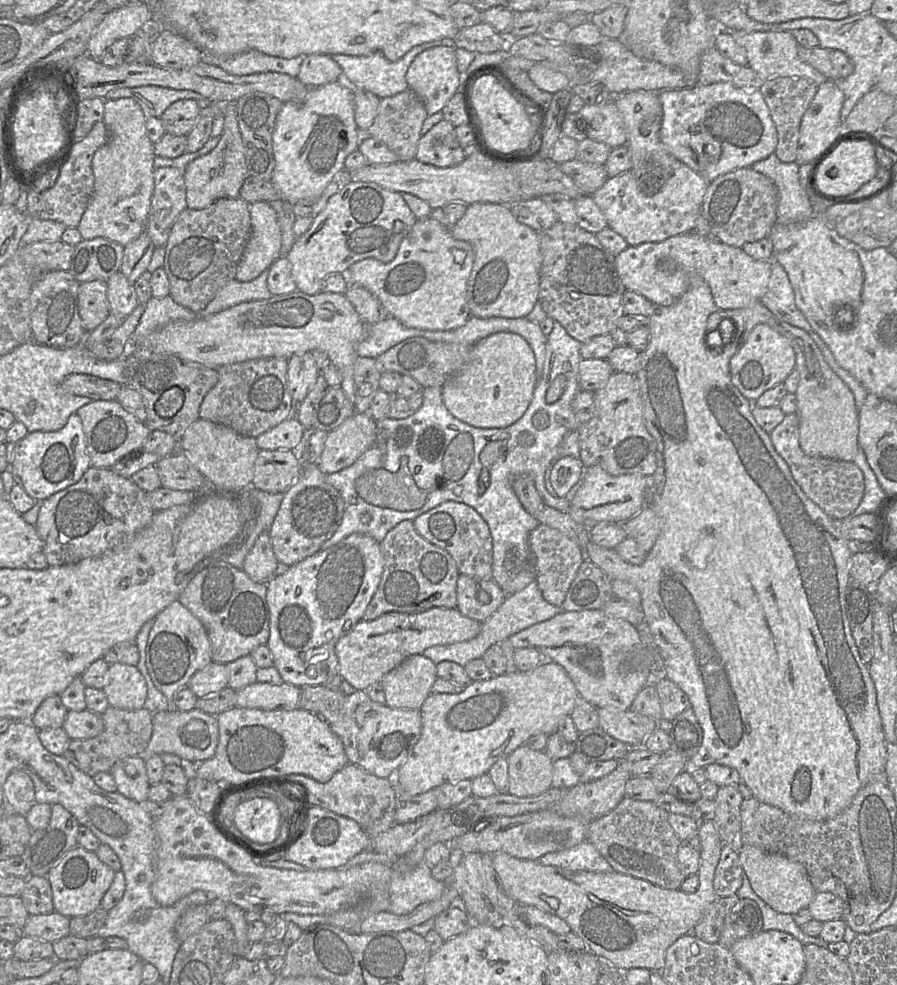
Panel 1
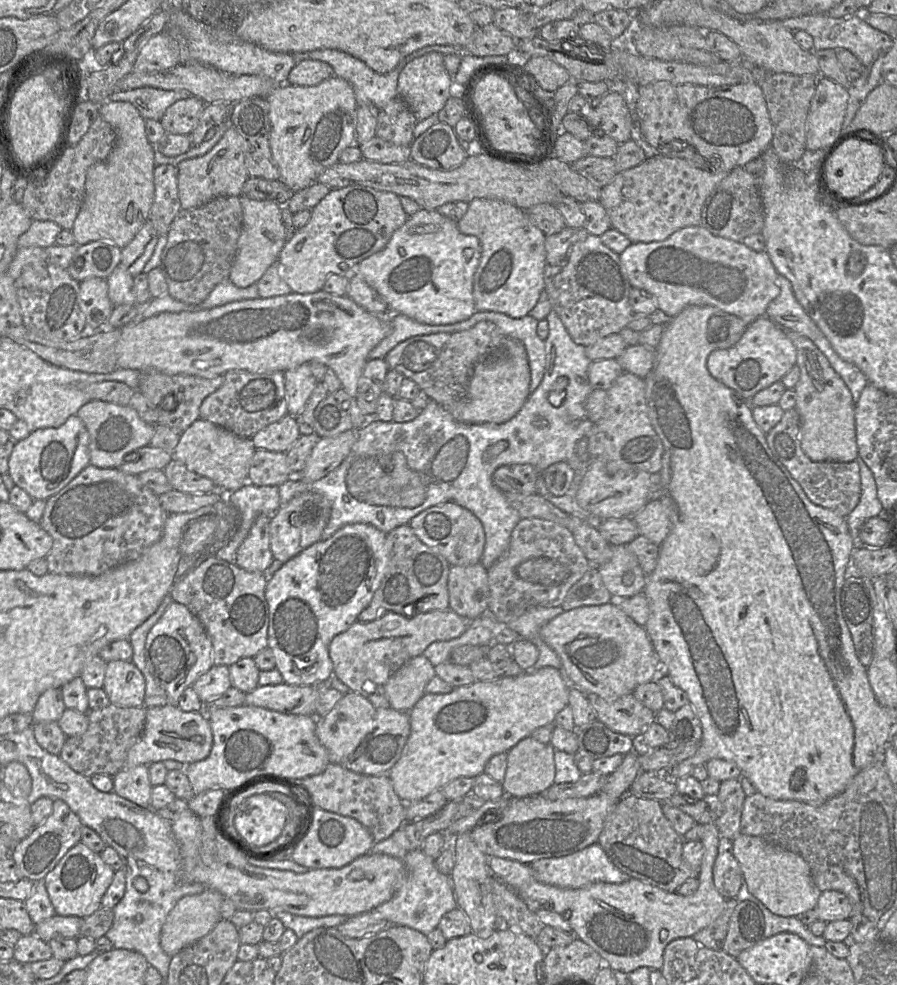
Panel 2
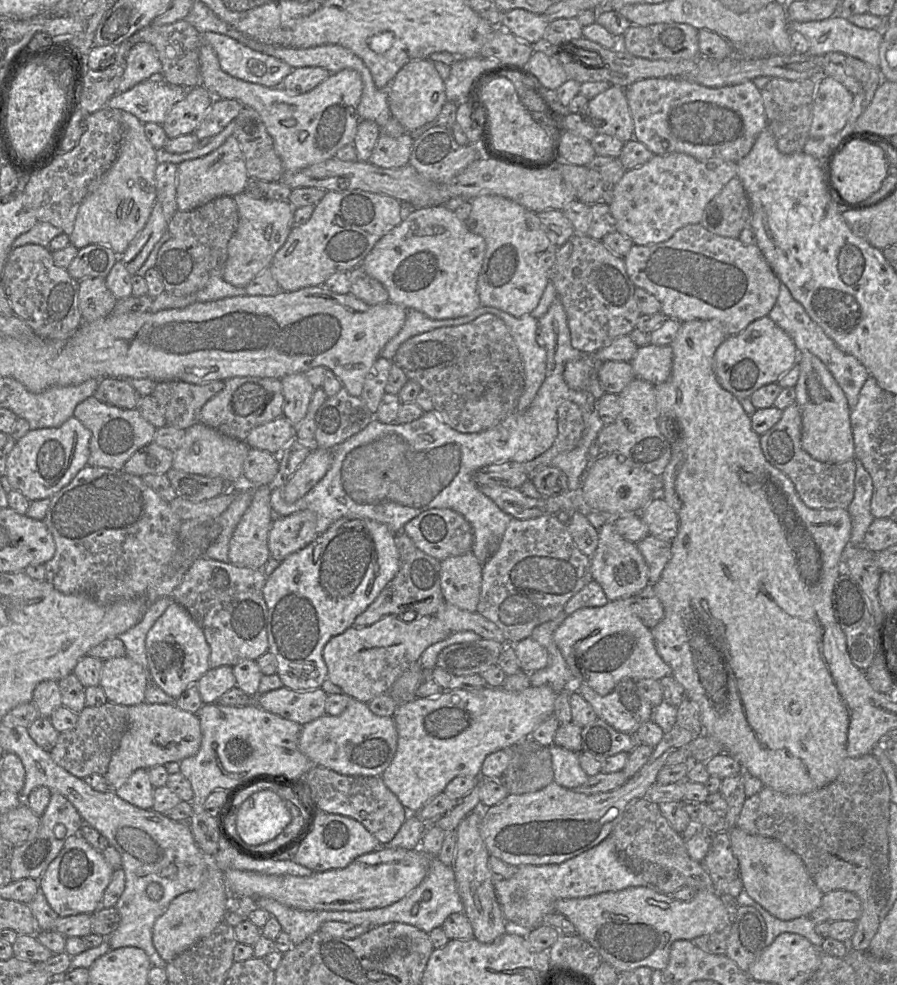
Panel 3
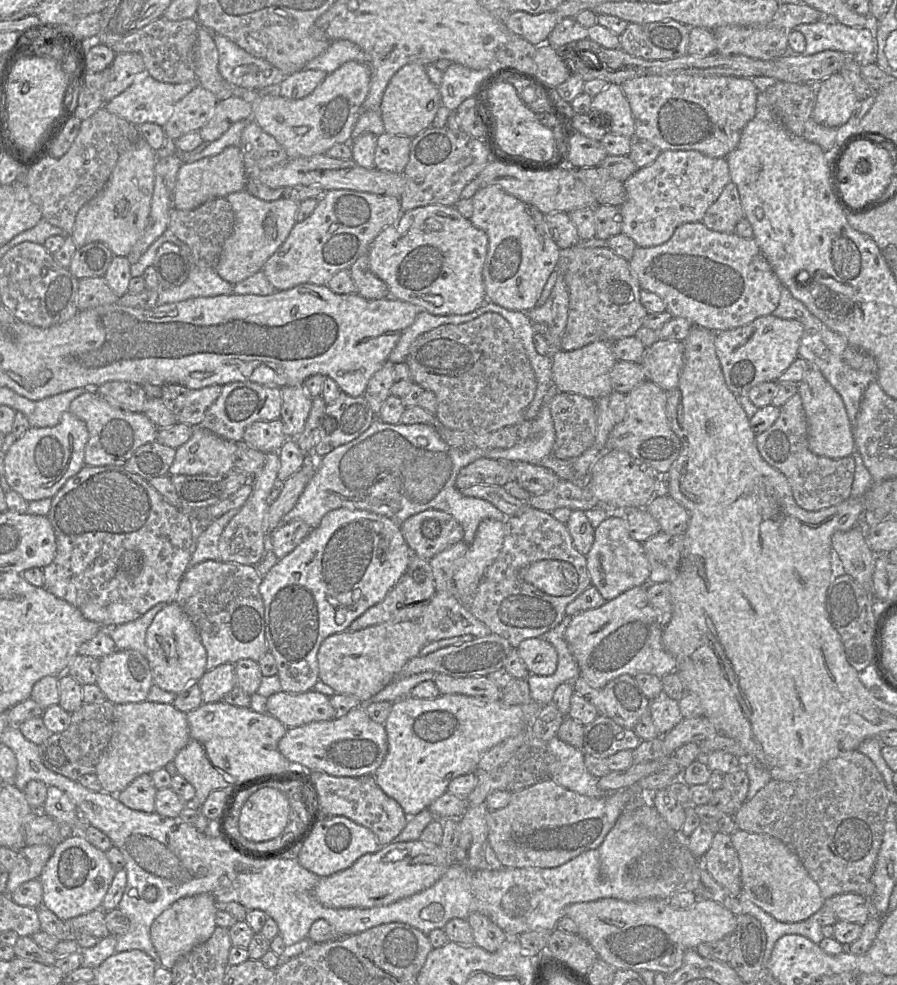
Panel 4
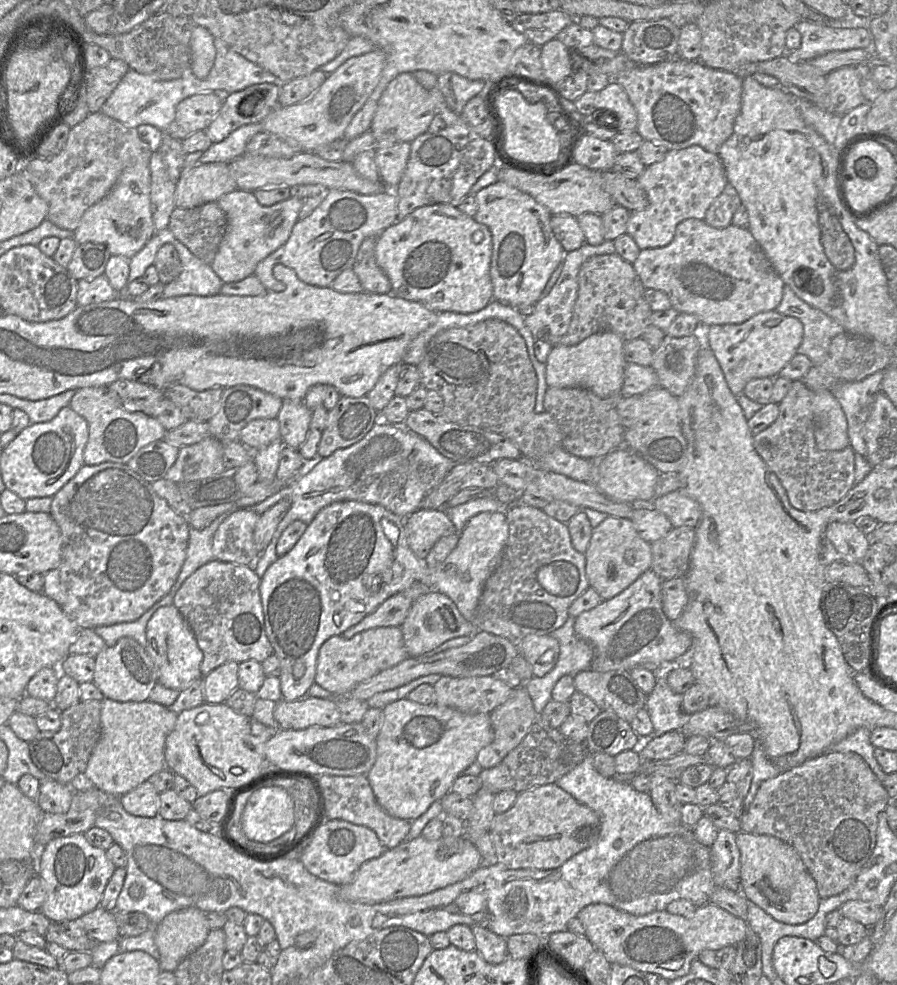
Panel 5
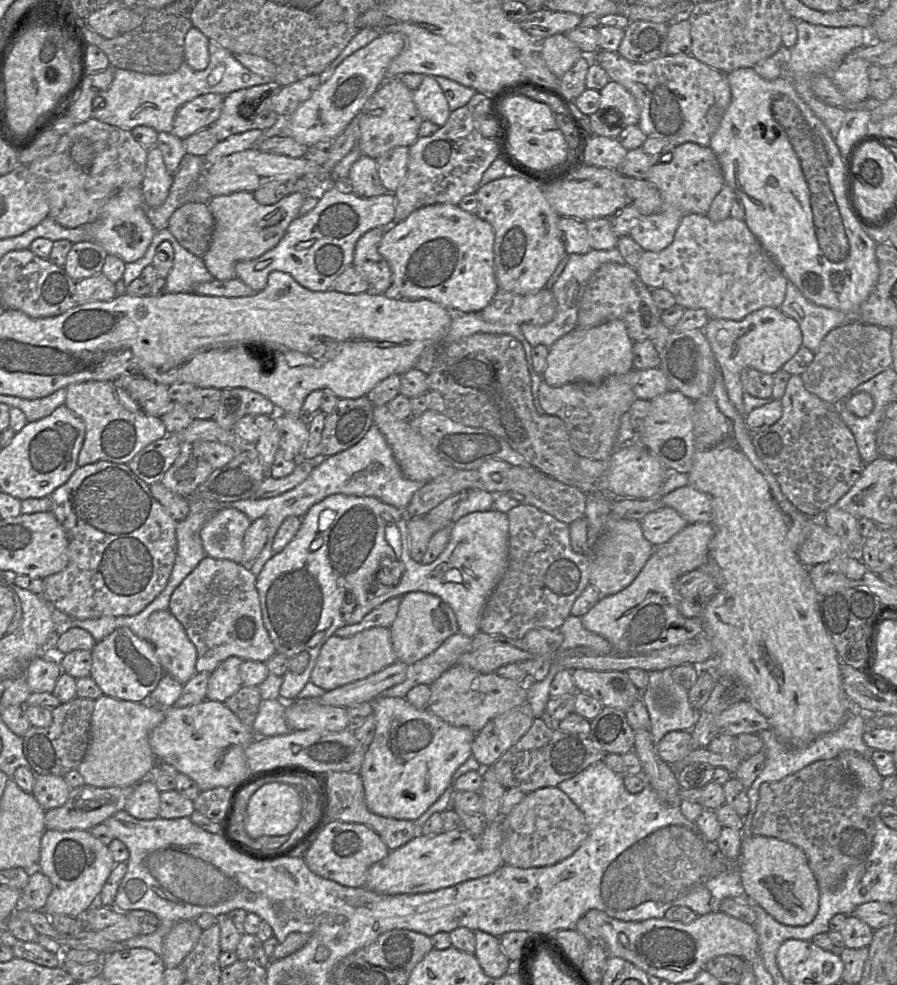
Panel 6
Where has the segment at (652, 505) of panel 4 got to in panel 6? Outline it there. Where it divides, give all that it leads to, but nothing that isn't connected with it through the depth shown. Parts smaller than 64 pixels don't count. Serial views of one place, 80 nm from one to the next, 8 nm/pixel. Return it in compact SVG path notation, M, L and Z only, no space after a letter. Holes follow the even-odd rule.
M690 485L677 488L662 498L662 506L676 510L689 524L712 523L712 504L710 498Z

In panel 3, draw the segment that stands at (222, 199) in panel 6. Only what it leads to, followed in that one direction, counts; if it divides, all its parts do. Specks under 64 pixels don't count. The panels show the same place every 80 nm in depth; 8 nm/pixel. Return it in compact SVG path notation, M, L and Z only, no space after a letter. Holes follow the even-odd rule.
M245 192L233 196L237 204L238 227L227 245L227 260L222 278L236 286L245 286L269 268L276 252L282 247L294 225L294 208L288 201L252 198Z

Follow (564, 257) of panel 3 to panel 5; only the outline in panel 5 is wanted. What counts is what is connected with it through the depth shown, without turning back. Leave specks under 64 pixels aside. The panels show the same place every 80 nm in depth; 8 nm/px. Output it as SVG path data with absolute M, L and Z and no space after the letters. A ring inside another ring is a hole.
M613 253L613 254L602 254L602 255L594 255L589 257L581 266L580 271L578 273L578 295L577 299L574 304L573 308L573 314L572 314L572 319L569 325L569 328L567 332L562 335L561 337L555 337L555 336L548 336L546 335L546 338L544 337L543 339L547 340L552 346L554 345L566 345L566 346L573 346L581 341L583 341L585 338L589 337L592 334L595 333L600 333L604 331L611 331L616 334L618 334L624 341L626 340L632 340L636 338L640 338L643 331L645 330L646 327L651 325L651 314L652 314L652 309L645 299L645 290L646 288L643 286L638 274L636 273L634 267L632 266L631 263L627 262L624 260L619 254Z

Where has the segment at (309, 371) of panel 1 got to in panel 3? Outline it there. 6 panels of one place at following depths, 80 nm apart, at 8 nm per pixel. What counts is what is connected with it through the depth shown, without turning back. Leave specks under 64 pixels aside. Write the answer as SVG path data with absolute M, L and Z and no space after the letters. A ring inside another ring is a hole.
M293 373L281 379L284 396L283 415L293 426L305 417L315 388L305 373Z

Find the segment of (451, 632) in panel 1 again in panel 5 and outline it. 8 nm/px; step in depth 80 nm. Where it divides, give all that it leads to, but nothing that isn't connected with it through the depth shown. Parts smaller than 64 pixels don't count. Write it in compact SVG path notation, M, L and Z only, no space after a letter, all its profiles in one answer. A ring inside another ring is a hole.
M376 627L348 639L332 636L319 649L314 682L334 696L347 696L356 685L408 657L400 627Z

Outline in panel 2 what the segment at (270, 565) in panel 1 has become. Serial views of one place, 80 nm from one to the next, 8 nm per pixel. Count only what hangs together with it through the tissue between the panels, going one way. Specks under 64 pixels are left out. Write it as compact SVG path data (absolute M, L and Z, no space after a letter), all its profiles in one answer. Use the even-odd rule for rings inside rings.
M260 514L236 553L235 565L248 571L264 573L274 560L270 549L271 515Z

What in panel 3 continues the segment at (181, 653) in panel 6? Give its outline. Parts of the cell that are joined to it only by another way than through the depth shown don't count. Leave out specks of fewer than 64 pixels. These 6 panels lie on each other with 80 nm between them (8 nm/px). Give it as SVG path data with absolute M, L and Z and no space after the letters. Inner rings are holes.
M172 602L146 636L146 656L151 679L172 698L178 698L210 669L210 647L202 628L180 604Z

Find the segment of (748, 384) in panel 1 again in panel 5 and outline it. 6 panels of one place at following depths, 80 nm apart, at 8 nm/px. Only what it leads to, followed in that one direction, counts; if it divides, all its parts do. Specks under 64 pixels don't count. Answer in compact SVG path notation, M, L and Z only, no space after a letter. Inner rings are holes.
M771 310L758 313L740 324L711 325L705 328L704 345L711 349L717 359L731 393L739 396L751 379L777 377L798 353L803 331L803 325L797 318Z

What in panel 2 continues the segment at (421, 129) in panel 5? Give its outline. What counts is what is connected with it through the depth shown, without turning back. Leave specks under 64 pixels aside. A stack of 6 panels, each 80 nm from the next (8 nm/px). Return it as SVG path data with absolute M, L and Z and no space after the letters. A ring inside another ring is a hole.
M432 51L408 62L399 74L397 90L418 122L438 113L454 94L453 78L446 70L444 55Z

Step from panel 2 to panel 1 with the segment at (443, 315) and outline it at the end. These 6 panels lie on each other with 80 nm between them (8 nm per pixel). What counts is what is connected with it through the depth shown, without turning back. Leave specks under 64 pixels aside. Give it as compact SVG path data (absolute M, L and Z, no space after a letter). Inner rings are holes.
M431 216L418 219L402 240L395 258L383 263L375 258L365 258L352 264L346 277L350 284L358 284L374 294L388 312L408 328L432 331L456 329L470 318L467 302L467 284L474 263L471 245L453 237L451 229Z

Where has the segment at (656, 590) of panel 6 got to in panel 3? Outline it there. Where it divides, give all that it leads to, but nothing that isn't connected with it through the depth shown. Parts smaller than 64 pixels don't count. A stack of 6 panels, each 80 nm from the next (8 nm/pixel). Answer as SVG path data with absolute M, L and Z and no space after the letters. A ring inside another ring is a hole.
M634 597L630 598L621 598L613 601L608 601L604 606L596 606L596 607L583 607L576 610L574 613L568 615L563 623L556 629L554 633L554 641L562 653L567 665L574 676L574 683L585 683L590 686L594 691L596 691L600 695L609 694L615 686L623 679L629 678L633 679L637 682L640 679L651 678L655 680L660 680L663 677L671 674L670 666L661 658L659 655L656 645L654 642L654 638L651 632L651 629L648 628L642 619L633 611L633 601Z

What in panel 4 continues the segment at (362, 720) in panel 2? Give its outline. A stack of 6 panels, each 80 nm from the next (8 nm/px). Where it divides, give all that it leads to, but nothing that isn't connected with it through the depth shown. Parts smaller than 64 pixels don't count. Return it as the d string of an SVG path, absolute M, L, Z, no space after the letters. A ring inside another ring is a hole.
M361 704L345 716L327 721L317 721L288 728L278 749L296 766L312 771L323 771L337 777L362 777L374 775L383 763L388 751L384 724L374 722Z

